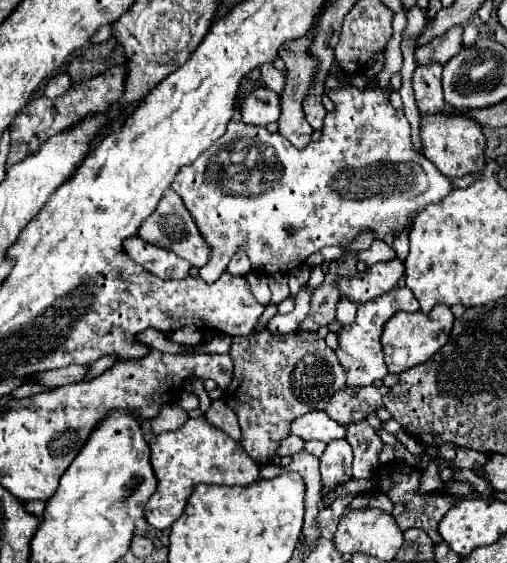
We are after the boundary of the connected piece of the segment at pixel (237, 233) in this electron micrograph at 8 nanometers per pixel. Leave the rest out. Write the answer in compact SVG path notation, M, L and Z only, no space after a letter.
M347 85L337 91L327 89L325 93L333 99L335 111L327 113L321 139L311 141L305 149L293 149L287 139L279 133L269 133L265 127L231 119L227 133L211 149L201 153L195 163L185 165L177 173L173 191L183 199L211 249L207 265L201 267L201 277L207 283L215 283L221 277L239 249L245 249L255 271L273 275L295 269L325 245L345 247L365 227L375 229L379 239L389 233L397 235L403 231L411 213L439 203L453 189L451 179L443 177L427 157L413 149L411 127L403 111L393 109L389 103L391 89L357 89Z

